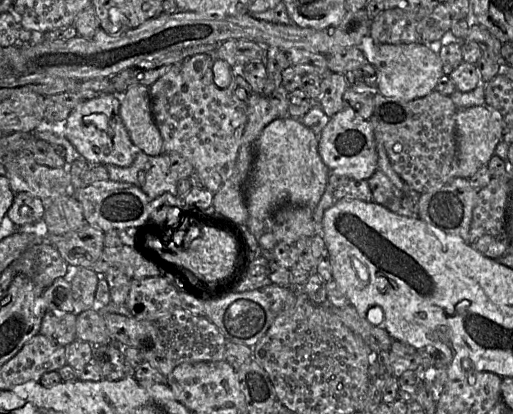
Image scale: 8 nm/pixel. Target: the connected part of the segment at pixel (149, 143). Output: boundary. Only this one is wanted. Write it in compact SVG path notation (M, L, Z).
M135 85L120 96L120 118L133 145L150 156L164 152L163 138L155 124L149 87Z

